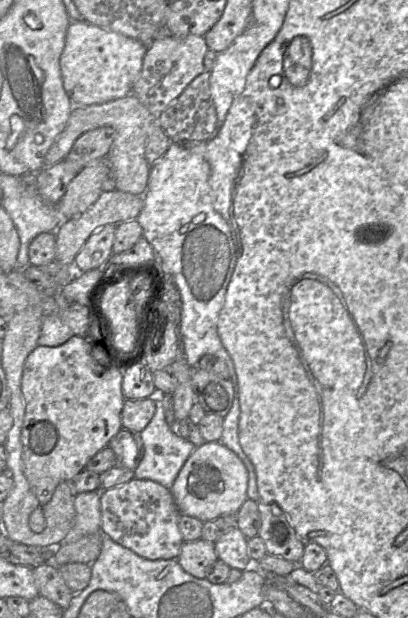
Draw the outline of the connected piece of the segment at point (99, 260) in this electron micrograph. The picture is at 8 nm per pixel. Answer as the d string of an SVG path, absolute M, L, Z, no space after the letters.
M105 225L90 235L74 259L78 272L104 268L112 255L115 229L116 225Z

